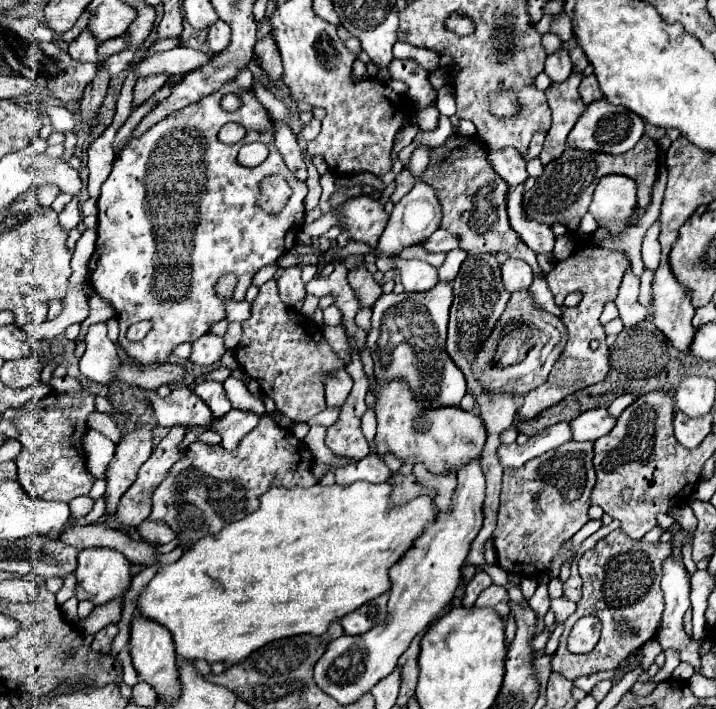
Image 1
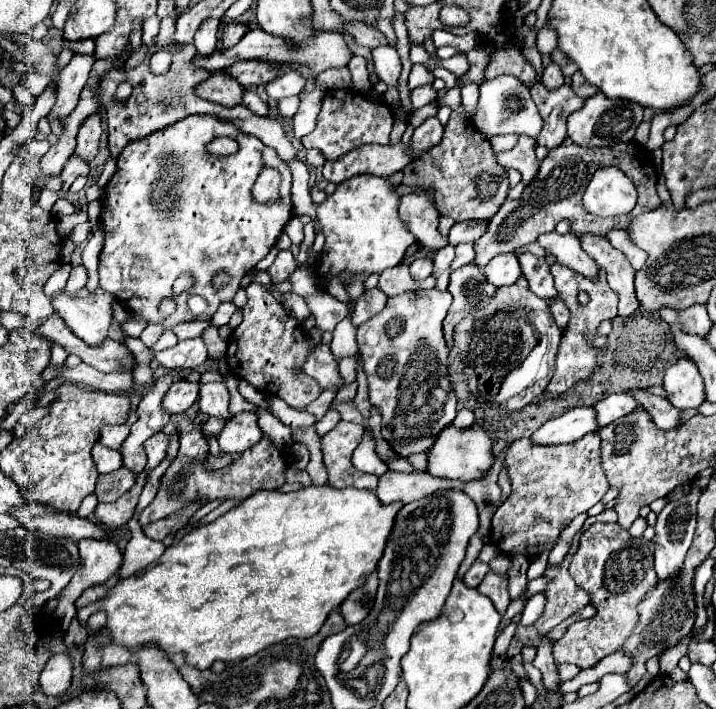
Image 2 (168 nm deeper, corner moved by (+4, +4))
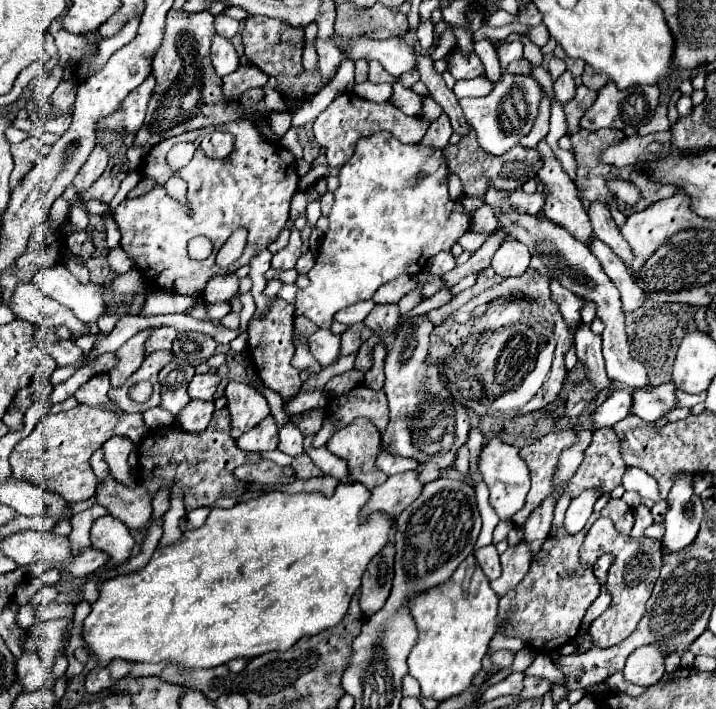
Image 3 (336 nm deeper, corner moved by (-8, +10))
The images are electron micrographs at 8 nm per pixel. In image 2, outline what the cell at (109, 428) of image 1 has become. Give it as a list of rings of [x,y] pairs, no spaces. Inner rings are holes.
[[[120,424],[120,426],[104,426],[100,430],[100,442],[104,446],[108,446],[108,448],[118,450],[120,444],[124,442],[124,438],[128,436],[128,432],[130,432],[130,428],[126,424]]]

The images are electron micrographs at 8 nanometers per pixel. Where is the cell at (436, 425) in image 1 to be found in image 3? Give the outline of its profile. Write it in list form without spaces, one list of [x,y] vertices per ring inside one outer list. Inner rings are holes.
[[[500,438],[490,440],[482,448],[480,456],[480,472],[484,476],[484,482],[490,490],[490,504],[500,516],[500,520],[512,520],[512,516],[524,506],[526,494],[530,490],[530,474],[524,462],[518,458],[518,450],[506,442],[500,442]]]

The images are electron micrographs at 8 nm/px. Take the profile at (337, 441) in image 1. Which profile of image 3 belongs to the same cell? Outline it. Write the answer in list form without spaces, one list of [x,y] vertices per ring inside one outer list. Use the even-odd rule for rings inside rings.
[[[356,418],[338,430],[326,442],[326,448],[338,458],[344,458],[350,468],[350,478],[362,482],[366,488],[386,482],[388,476],[374,464],[380,454],[380,432],[368,418]]]

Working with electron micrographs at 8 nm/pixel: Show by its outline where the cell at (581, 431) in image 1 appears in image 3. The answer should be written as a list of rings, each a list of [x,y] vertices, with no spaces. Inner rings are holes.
[[[674,382],[660,384],[656,388],[640,388],[634,392],[632,414],[638,414],[646,422],[656,422],[676,406],[676,386]]]

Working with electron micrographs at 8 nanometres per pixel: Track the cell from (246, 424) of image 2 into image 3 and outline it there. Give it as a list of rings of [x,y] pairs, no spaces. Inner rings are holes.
[[[268,416],[260,426],[254,426],[248,434],[242,434],[236,442],[238,448],[246,452],[264,452],[264,450],[276,450],[278,446],[278,428],[272,416]]]

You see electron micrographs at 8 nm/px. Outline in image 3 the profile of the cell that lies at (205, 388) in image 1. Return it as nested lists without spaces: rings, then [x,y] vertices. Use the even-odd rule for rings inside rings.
[[[230,382],[226,386],[228,396],[228,410],[230,410],[230,436],[238,440],[244,432],[252,430],[256,424],[260,424],[268,414],[270,406],[266,398],[244,382]]]

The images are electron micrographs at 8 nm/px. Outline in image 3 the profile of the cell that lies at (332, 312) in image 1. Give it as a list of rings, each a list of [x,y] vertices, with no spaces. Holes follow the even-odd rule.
[[[364,300],[364,302],[356,302],[344,310],[340,310],[334,320],[346,324],[346,326],[354,326],[354,324],[360,324],[364,322],[364,318],[370,314],[370,310],[374,308],[374,302],[372,300]]]

